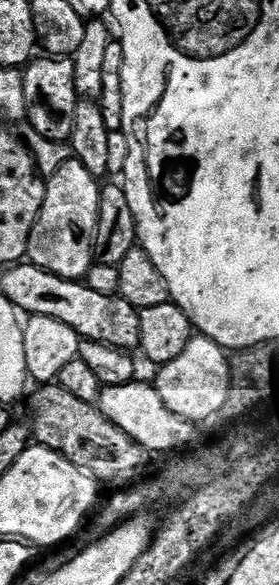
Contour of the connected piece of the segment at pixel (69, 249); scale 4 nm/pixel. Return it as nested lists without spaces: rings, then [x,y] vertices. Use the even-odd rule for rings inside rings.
[[[72,159],[61,167],[57,167],[57,171],[50,174],[46,182],[45,203],[37,215],[37,223],[31,232],[26,260],[53,275],[70,281],[78,281],[86,278],[88,271],[97,261],[95,232],[99,226],[99,212],[101,211],[101,181],[89,171],[85,171],[85,167],[79,161]]]

